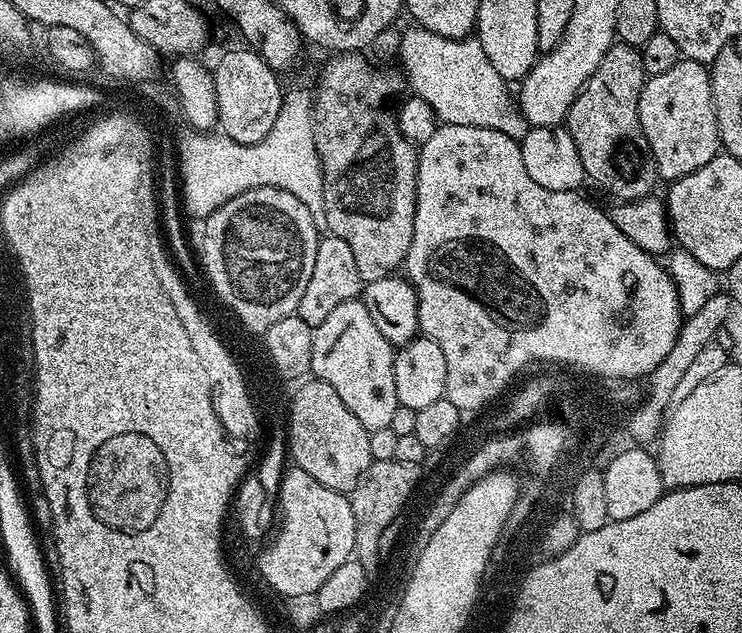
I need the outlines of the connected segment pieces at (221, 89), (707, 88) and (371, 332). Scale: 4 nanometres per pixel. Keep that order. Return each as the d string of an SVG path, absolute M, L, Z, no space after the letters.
M239 46L233 52L224 52L211 69L214 82L214 98L218 98L219 131L239 144L262 142L270 134L274 122L278 119L278 110L282 110L285 89L280 88L277 69L271 68L260 53Z
M682 58L672 69L665 70L663 74L647 77L638 102L638 118L661 181L671 182L686 174L694 174L694 170L706 166L706 162L710 162L710 158L714 158L721 151L722 145L712 97L712 73L697 60Z
M363 299L342 302L342 306L337 306L313 331L311 375L328 383L337 392L338 398L346 402L346 410L350 410L350 414L354 414L354 418L358 418L358 422L362 422L362 426L369 433L393 427L397 423L396 412L399 413L401 407L398 402L398 390L394 390L395 361L394 345L388 341L386 334L382 334L382 330L378 330L374 318L370 318L370 310L366 310Z

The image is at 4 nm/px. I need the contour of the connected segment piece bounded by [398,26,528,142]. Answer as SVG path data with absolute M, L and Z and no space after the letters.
M411 27L401 33L398 61L400 60L402 64L400 68L409 89L430 104L431 108L435 110L437 119L443 124L482 126L483 129L498 130L500 133L506 133L508 137L514 138L517 142L521 141L528 129L527 120L517 110L513 97L511 100L507 90L509 88L507 81L501 78L501 75L491 65L490 58L487 58L479 40L475 38L462 40L442 38L441 35L434 34L425 28Z

